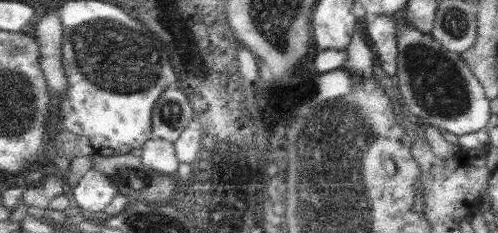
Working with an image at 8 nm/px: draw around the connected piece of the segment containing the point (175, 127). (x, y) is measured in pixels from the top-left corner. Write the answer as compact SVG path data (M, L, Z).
M165 89L152 110L152 138L175 144L183 129L194 119L189 99L181 90Z

